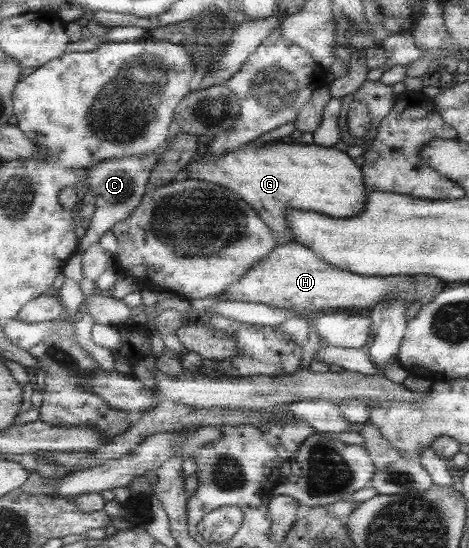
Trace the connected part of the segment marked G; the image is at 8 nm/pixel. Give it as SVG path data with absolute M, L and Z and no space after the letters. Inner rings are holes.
M282 142L274 146L244 146L232 150L222 158L194 158L186 168L188 178L222 184L232 188L232 192L242 194L252 208L276 232L278 240L292 243L293 237L282 220L288 208L318 212L331 218L356 217L364 206L367 195L362 182L360 168L344 152L334 147L324 148L319 145L302 145L298 142Z

